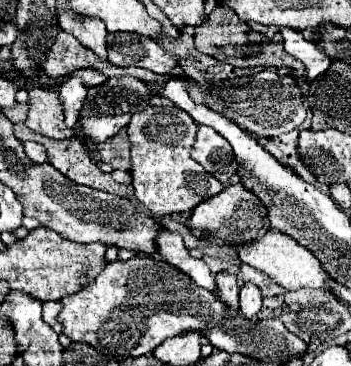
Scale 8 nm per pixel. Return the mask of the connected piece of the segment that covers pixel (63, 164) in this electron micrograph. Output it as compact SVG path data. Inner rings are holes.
M38 137L38 141L48 151L48 161L54 165L62 175L72 179L74 183L88 185L94 189L102 189L106 193L118 195L118 197L130 197L134 189L130 185L120 185L110 179L110 175L104 175L98 165L90 159L86 147L78 137L52 141L50 137Z

